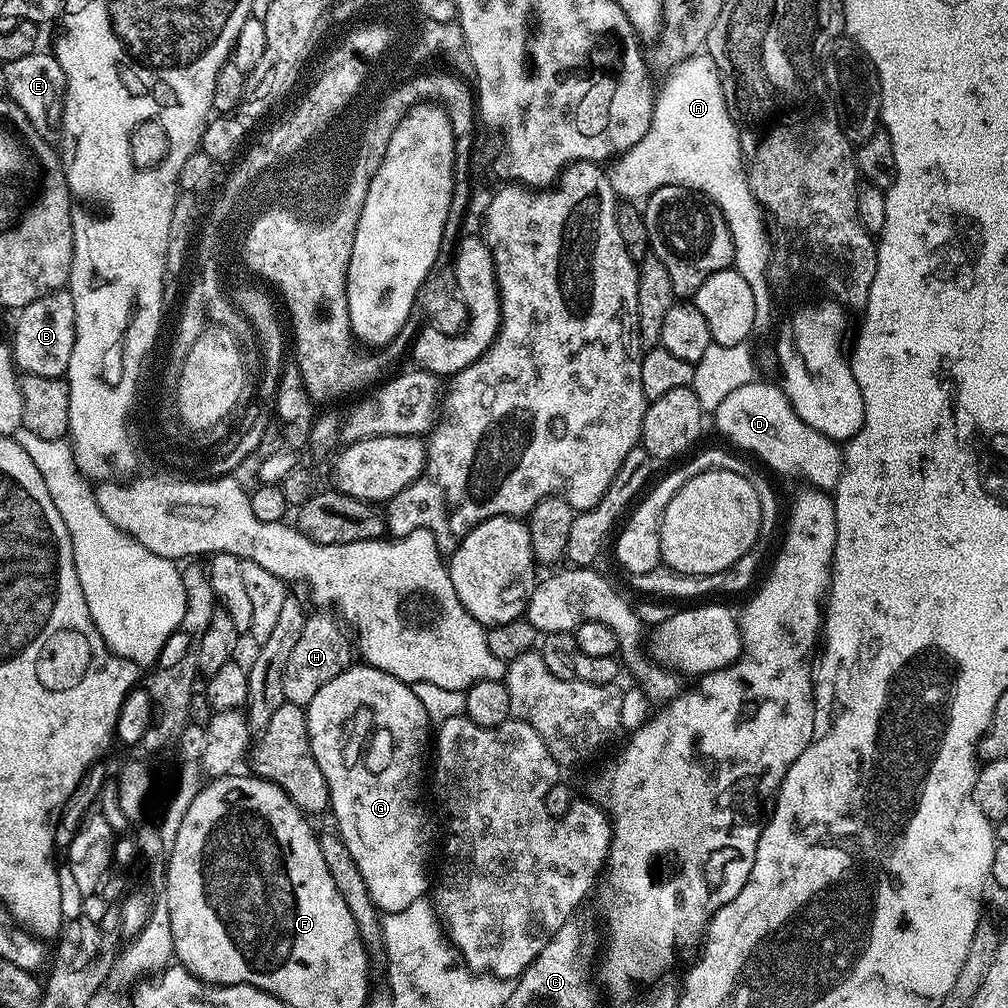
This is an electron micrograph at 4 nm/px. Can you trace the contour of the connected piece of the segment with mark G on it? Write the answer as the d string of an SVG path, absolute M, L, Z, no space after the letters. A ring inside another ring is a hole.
M359 666L360 668L345 667L344 671L338 673L318 694L314 694L312 701L306 706L308 718L308 741L314 754L314 762L318 762L318 770L322 770L324 781L328 787L328 803L331 815L336 815L335 831L344 839L346 850L350 850L350 858L358 866L358 871L362 873L362 882L366 882L366 890L370 890L370 898L376 904L381 913L387 914L406 910L413 902L421 899L430 888L430 872L428 876L428 824L424 821L424 812L420 809L420 779L425 779L426 764L424 768L424 747L429 747L430 732L428 727L430 721L426 710L422 710L422 702L414 698L412 685L405 684L404 681L394 678L389 672L383 672L377 668Z

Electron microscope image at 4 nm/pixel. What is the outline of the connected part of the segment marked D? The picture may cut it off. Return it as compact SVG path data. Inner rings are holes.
M753 382L733 390L714 411L716 428L744 452L753 452L762 463L784 476L797 476L816 490L835 489L844 472L842 448L837 441L804 424L792 409L783 387Z

